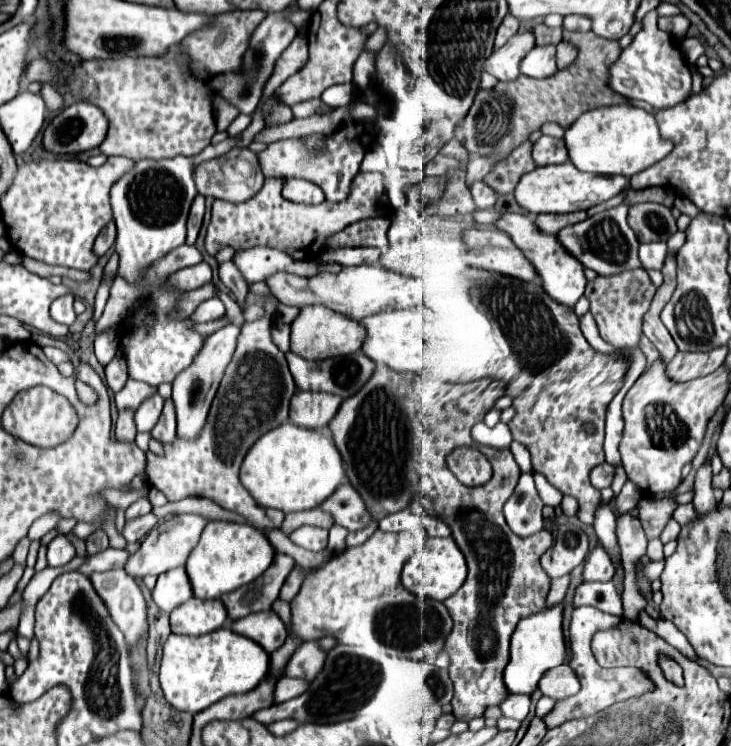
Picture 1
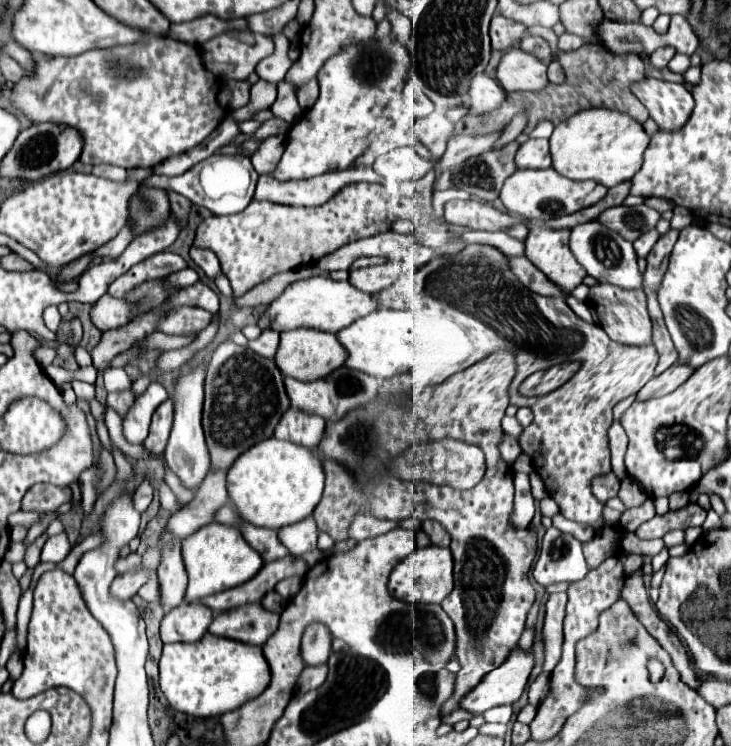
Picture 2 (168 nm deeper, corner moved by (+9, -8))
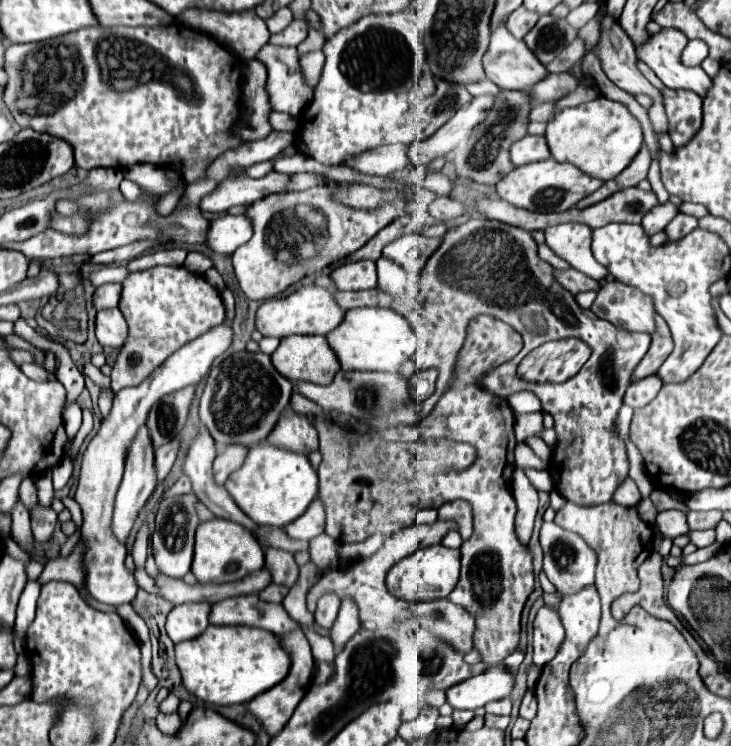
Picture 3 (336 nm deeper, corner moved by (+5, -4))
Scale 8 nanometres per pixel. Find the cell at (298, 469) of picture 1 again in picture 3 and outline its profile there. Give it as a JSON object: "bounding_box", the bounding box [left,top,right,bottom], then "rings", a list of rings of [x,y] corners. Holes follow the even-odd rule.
{"bounding_box":[225,442,319,528],"rings":[[[263,442],[249,448],[243,466],[229,476],[225,488],[237,502],[237,506],[255,524],[269,524],[283,528],[295,518],[299,518],[307,510],[307,506],[317,498],[319,478],[305,454]]]}

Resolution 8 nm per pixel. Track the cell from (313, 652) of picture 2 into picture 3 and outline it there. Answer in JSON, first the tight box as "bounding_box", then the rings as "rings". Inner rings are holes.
{"bounding_box":[315,594,341,630],"rings":[[[335,594],[321,596],[319,604],[317,604],[317,610],[315,610],[315,624],[325,628],[325,630],[331,630],[335,620],[337,620],[339,606],[341,606],[341,600]]]}

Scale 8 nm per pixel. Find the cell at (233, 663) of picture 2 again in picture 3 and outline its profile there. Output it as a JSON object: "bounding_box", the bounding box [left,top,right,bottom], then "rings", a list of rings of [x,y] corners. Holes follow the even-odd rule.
{"bounding_box":[175,626,289,706],"rings":[[[207,626],[207,630],[201,636],[175,644],[175,662],[187,692],[207,704],[217,704],[217,706],[245,704],[253,700],[259,692],[279,684],[279,680],[283,680],[283,676],[287,676],[289,672],[289,656],[279,646],[277,636],[247,626]]]}

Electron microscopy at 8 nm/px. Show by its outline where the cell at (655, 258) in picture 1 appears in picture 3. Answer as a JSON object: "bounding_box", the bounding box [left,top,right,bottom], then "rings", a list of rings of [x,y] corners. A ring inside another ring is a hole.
{"bounding_box":[641,202,679,236],"rings":[[[671,202],[655,206],[651,212],[647,212],[647,214],[643,216],[641,226],[643,226],[645,234],[647,234],[647,236],[653,236],[653,234],[661,232],[661,230],[673,220],[673,216],[675,216],[677,212],[679,212],[677,206],[673,206]]]}

